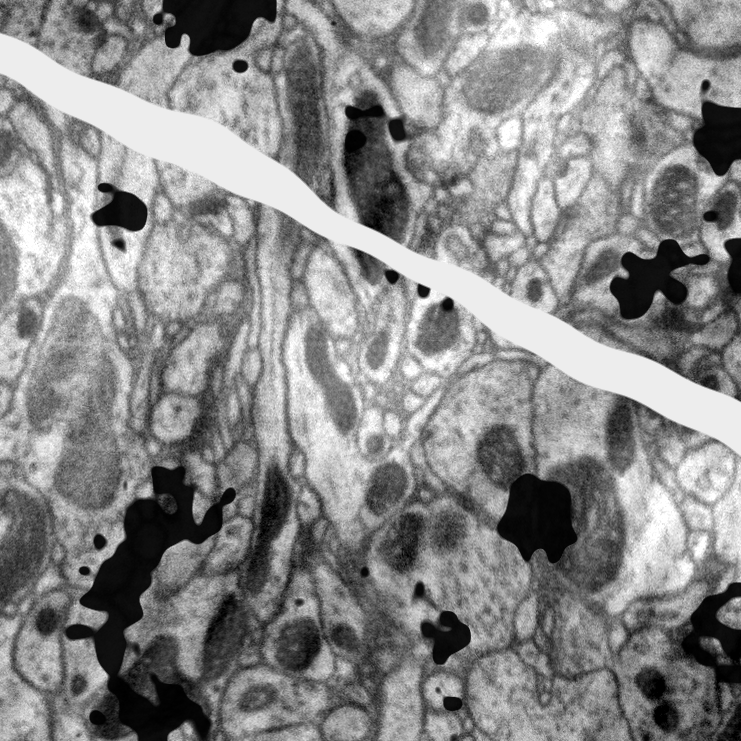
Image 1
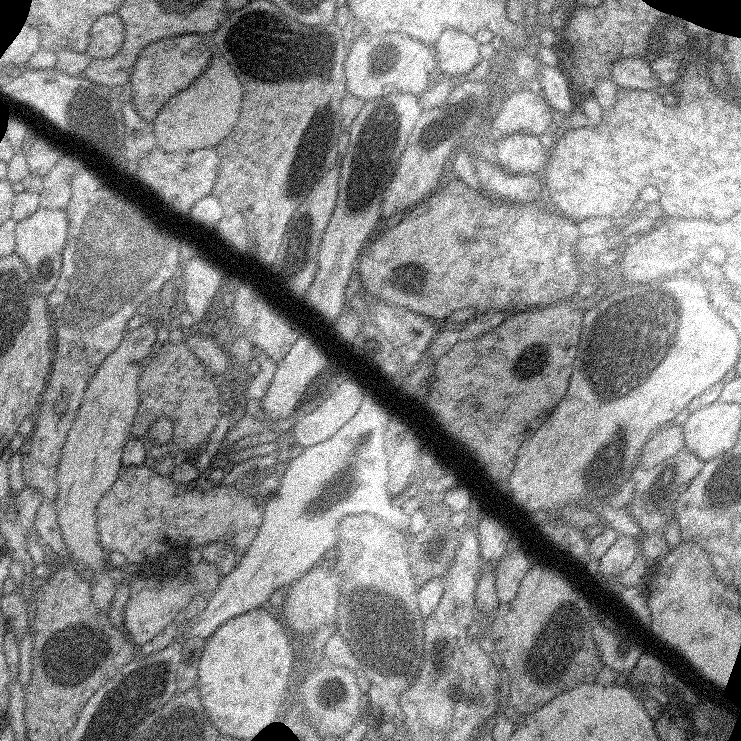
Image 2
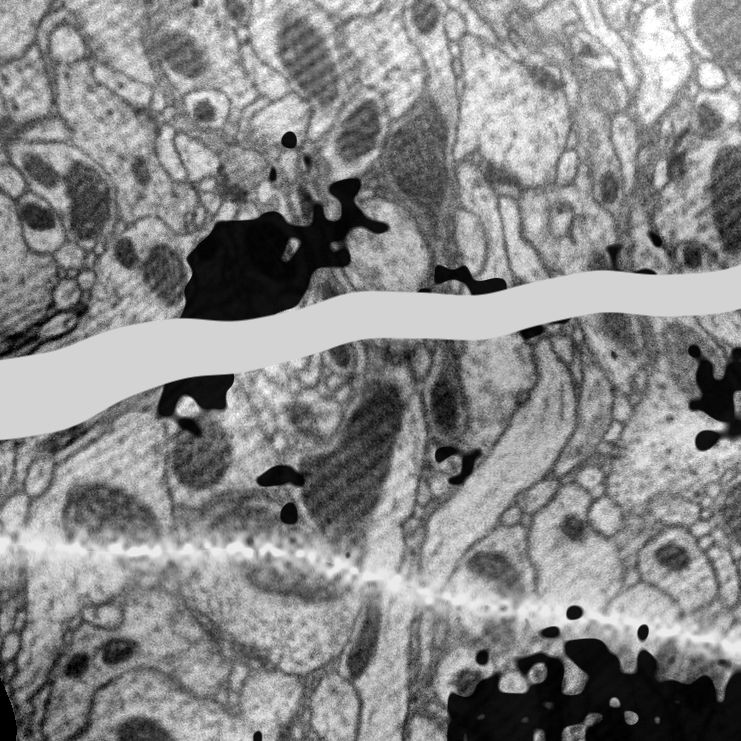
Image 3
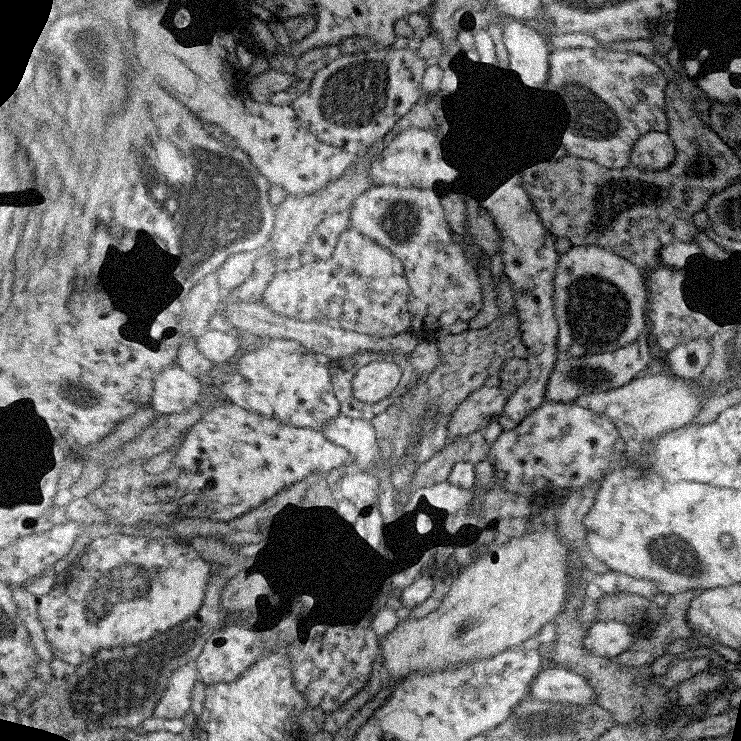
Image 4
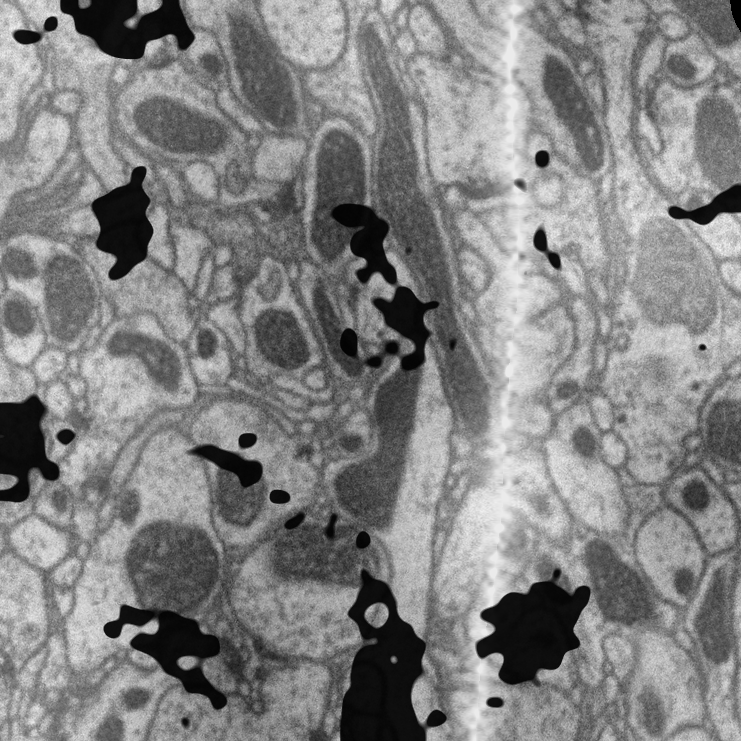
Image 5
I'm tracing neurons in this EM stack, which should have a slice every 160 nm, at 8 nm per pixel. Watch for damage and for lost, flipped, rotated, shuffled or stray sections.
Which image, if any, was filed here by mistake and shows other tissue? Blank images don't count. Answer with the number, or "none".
4

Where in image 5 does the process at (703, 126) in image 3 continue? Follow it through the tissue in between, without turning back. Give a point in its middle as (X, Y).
(687, 62)

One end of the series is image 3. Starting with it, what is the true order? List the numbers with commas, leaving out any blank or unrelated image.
3, 5, 1, 2

